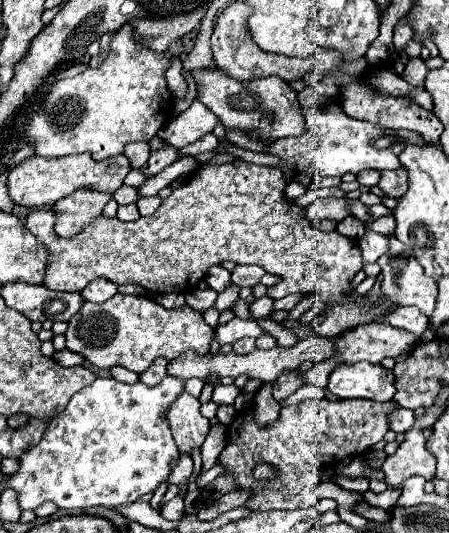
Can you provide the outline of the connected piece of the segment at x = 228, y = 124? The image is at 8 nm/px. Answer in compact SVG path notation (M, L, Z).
M193 70L195 82L203 86L199 100L223 122L225 130L257 132L263 142L273 142L289 136L305 134L303 108L297 100L295 90L277 76L267 76L251 82L237 82L223 74L221 70Z

